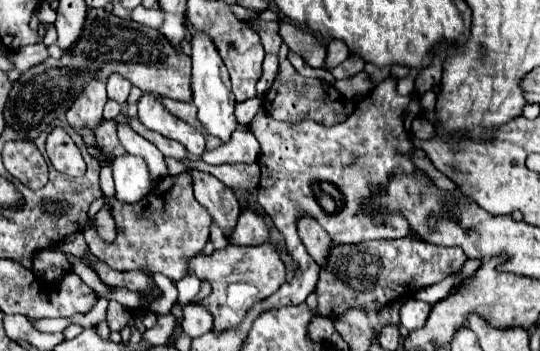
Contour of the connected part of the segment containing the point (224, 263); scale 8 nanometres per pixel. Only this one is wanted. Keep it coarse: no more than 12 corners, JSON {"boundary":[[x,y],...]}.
{"boundary":[[268,242],[188,260],[208,282],[214,334],[274,294],[286,268]]}

